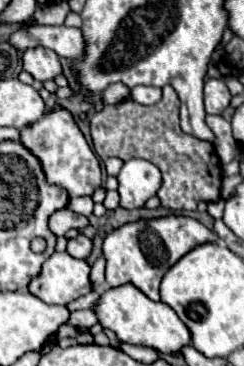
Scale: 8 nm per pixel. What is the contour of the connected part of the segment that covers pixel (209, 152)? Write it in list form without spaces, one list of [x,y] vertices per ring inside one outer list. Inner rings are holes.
[[[163,90],[163,98],[153,106],[141,106],[137,102],[121,102],[105,106],[91,118],[91,138],[95,154],[105,162],[111,156],[123,162],[131,158],[143,158],[153,162],[161,174],[163,184],[157,192],[161,204],[171,210],[197,210],[199,200],[219,200],[221,188],[221,164],[215,148],[209,142],[183,134],[179,126],[179,98],[175,90]]]

